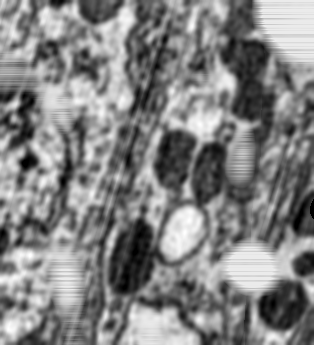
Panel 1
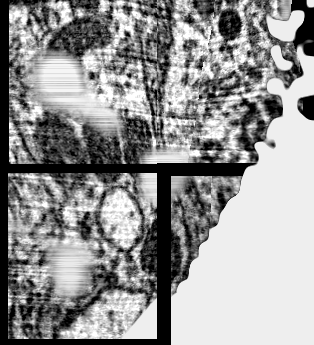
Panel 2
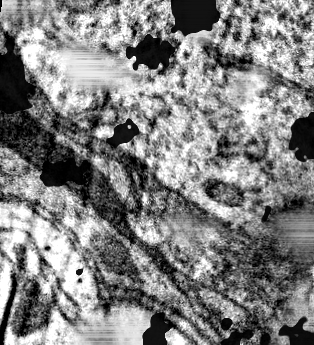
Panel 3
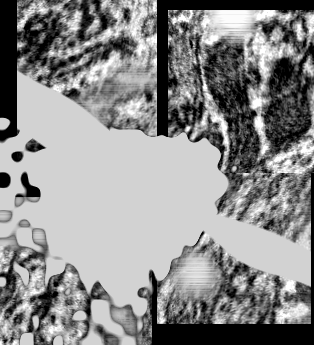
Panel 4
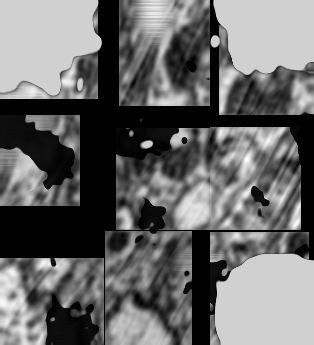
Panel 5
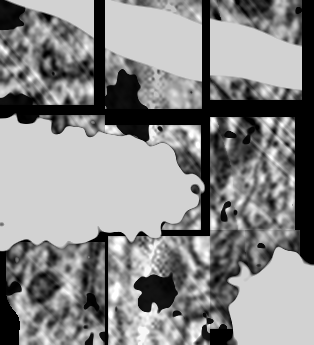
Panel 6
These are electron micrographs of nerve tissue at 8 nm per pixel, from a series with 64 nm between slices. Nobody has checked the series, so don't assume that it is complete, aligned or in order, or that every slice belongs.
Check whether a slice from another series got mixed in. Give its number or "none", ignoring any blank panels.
3

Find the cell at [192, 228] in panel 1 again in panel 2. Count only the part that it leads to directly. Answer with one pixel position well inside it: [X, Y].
[120, 220]

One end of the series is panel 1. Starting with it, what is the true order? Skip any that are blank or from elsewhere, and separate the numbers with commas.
1, 2, 6, 5, 4

